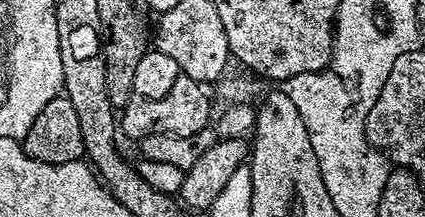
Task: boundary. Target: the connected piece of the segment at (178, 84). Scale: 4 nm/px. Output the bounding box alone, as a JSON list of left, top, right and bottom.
[121,66,212,140]

